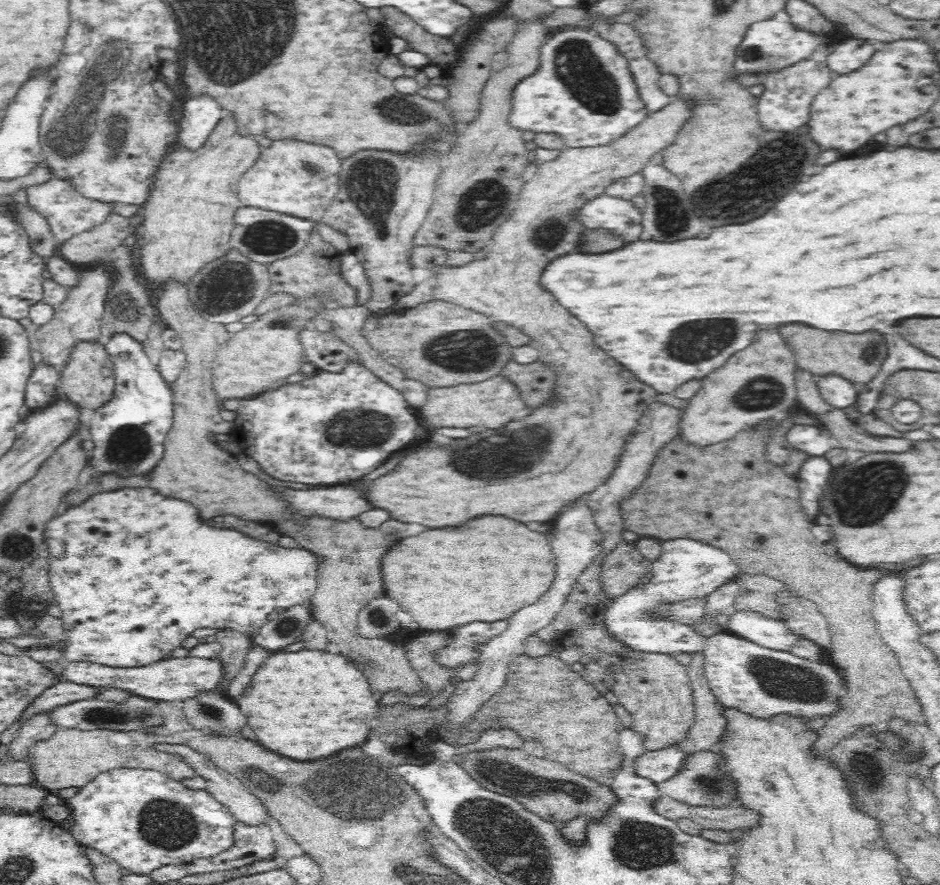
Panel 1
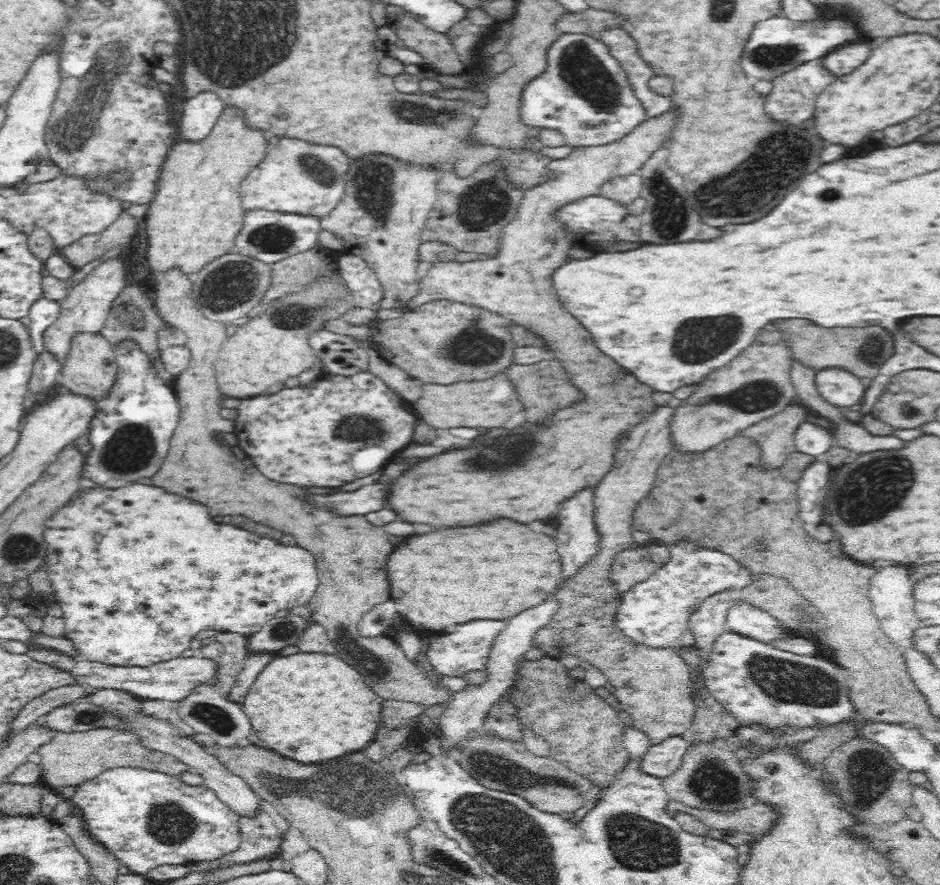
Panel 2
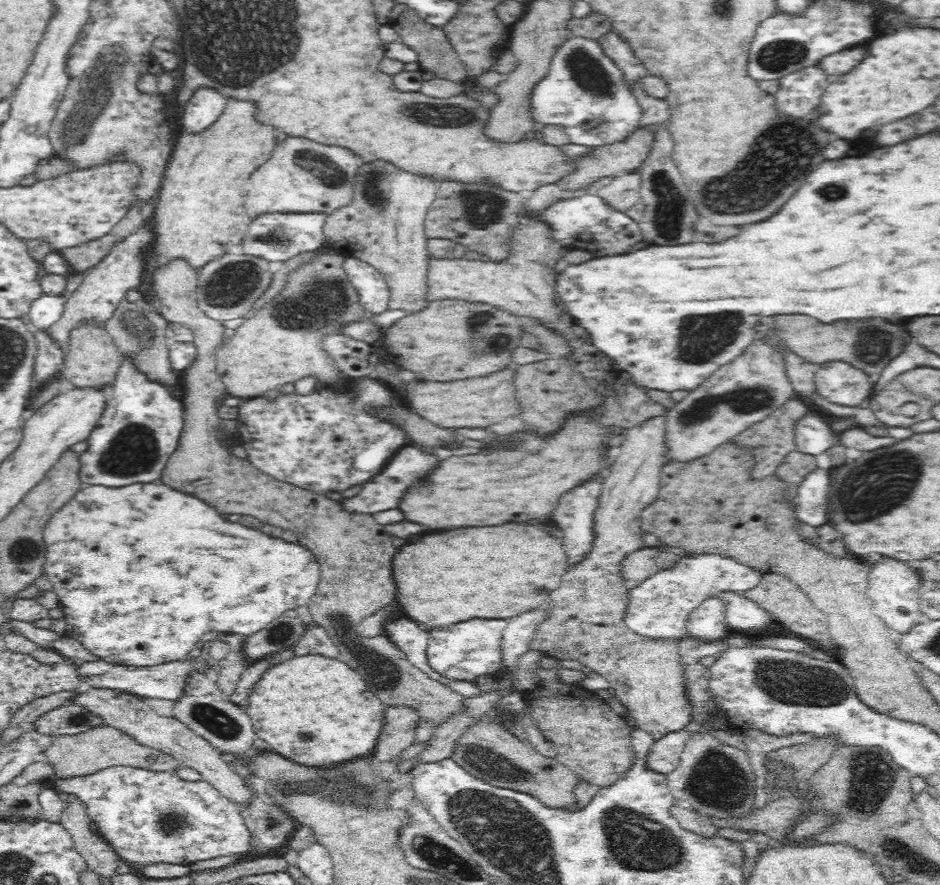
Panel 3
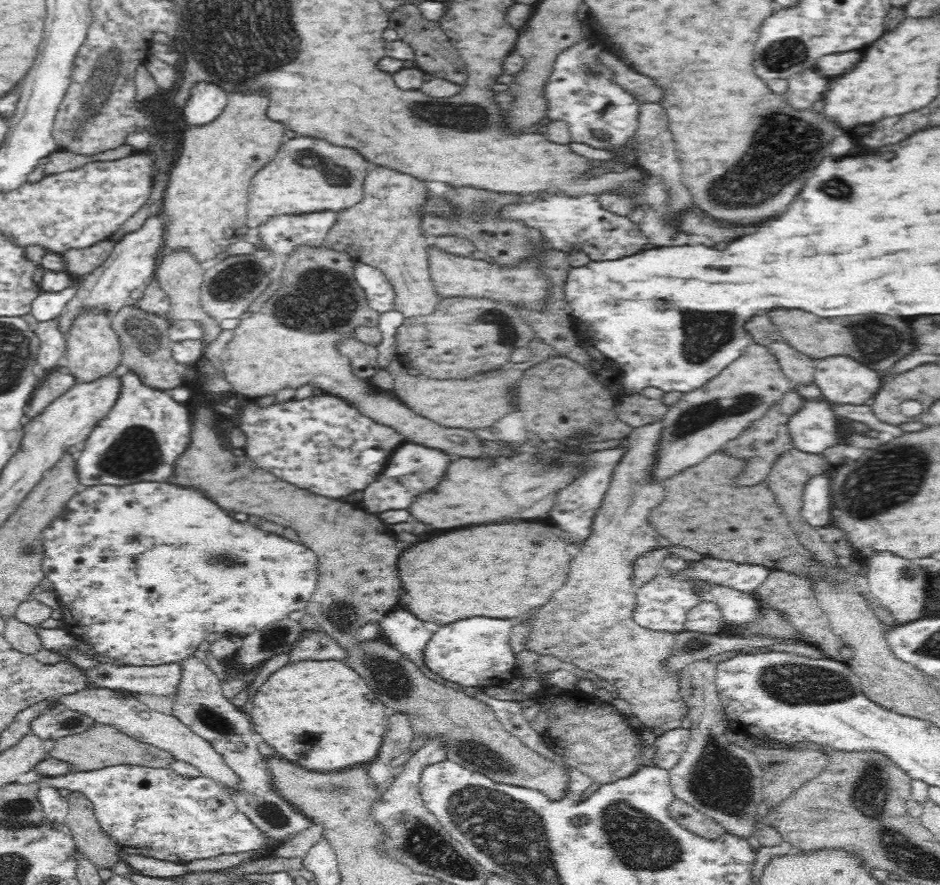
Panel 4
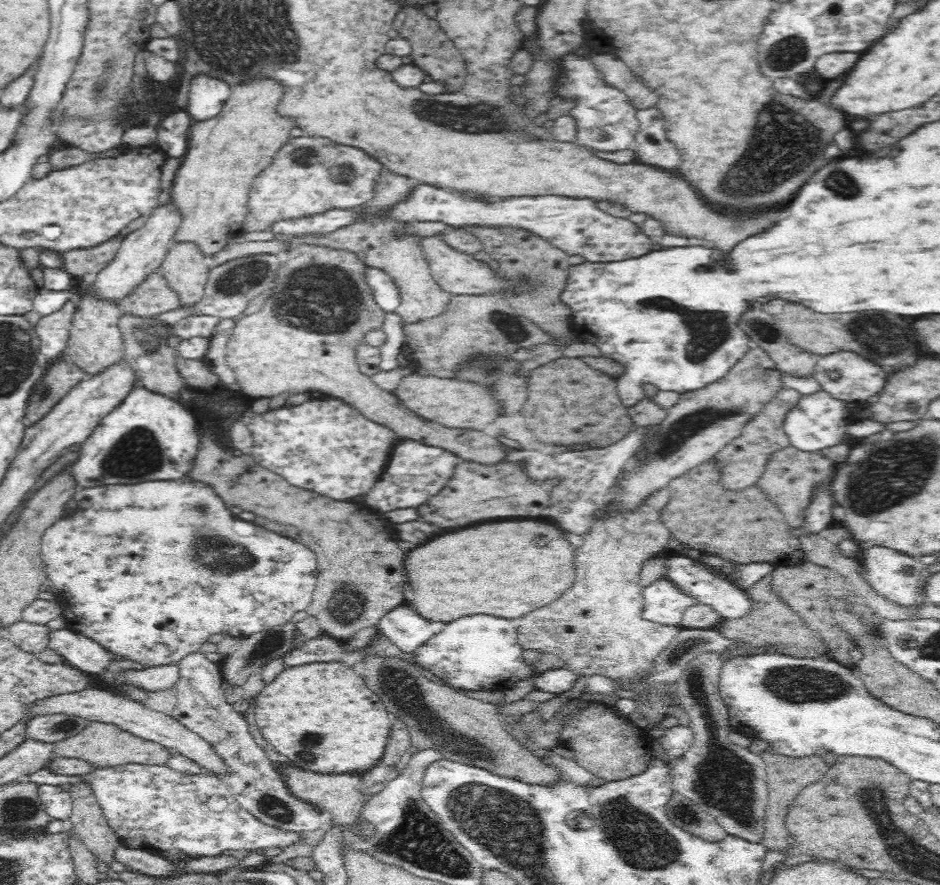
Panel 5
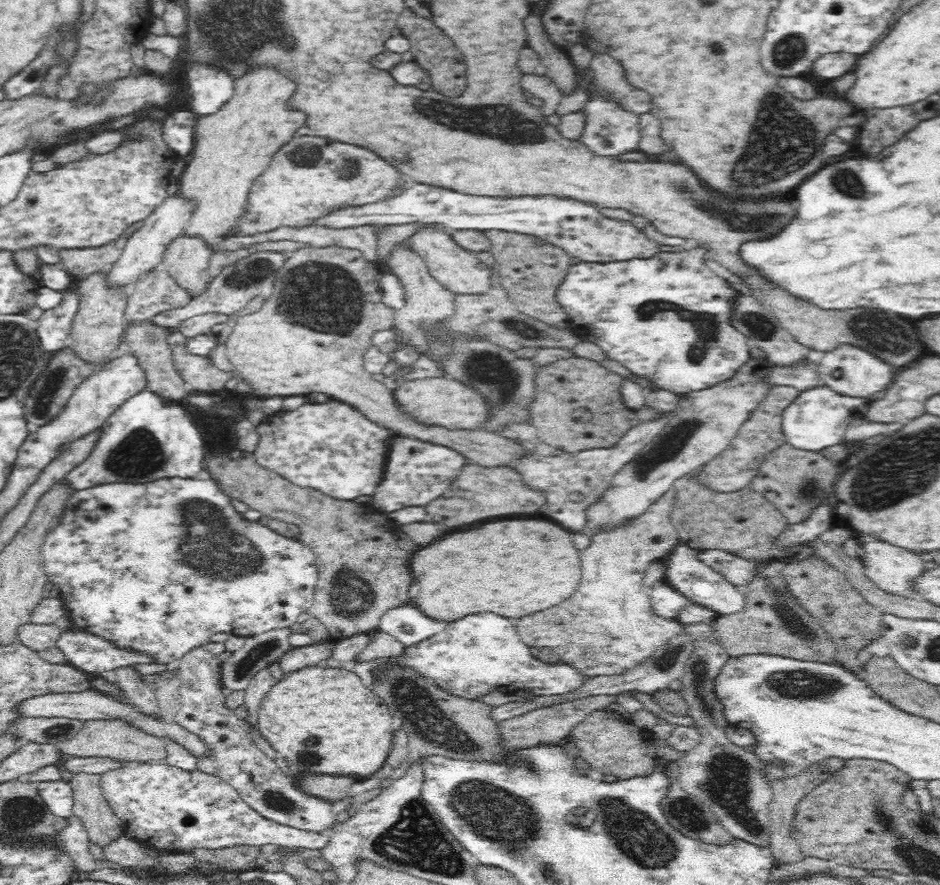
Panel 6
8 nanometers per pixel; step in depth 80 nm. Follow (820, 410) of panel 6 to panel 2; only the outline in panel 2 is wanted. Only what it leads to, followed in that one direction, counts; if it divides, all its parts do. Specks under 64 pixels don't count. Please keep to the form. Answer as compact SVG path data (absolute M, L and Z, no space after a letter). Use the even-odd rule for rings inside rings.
M804 420L798 424L792 437L795 442L795 450L806 455L817 457L825 454L828 449L835 445L832 442L832 433L829 429Z

